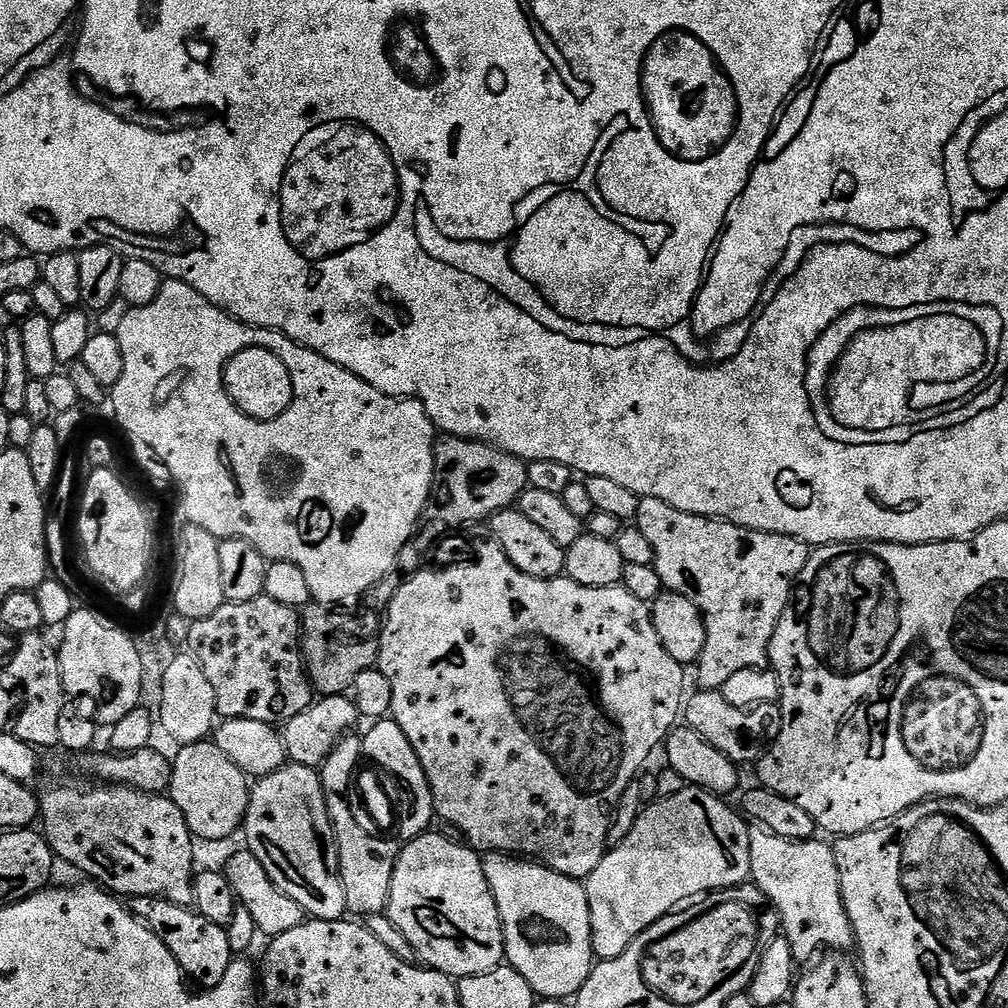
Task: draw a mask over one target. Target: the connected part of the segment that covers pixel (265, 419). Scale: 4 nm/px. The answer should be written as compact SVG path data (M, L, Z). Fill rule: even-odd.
M265 348L238 350L238 354L220 368L220 388L224 388L224 396L228 396L232 408L236 408L240 416L248 416L248 420L258 418L259 424L276 424L280 415L286 414L294 394L292 375L286 370L286 362Z

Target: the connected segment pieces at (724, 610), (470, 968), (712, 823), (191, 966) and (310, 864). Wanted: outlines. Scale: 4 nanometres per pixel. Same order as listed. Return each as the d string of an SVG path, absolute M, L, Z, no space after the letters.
M649 496L641 499L634 526L638 530L642 530L642 534L646 534L646 539L650 542L650 546L654 546L654 567L658 570L658 578L662 578L665 589L682 594L682 598L690 598L690 602L694 602L694 606L698 606L698 610L704 616L706 646L702 650L700 659L694 668L697 678L700 679L699 687L704 690L718 690L733 674L738 674L741 670L765 667L768 664L768 647L774 638L774 630L786 610L788 600L792 596L792 590L796 586L796 579L800 577L808 561L810 555L809 545L782 534L770 534L769 532L750 530L749 528L731 524L725 520L714 520L710 516L695 516L689 512L678 510L658 498L650 498Z
M429 830L425 832L424 835L407 841L407 843L401 847L400 857L396 860L396 865L394 866L392 885L390 886L388 906L386 909L386 915L392 919L394 926L398 926L398 930L402 930L402 934L406 934L406 942L416 952L416 960L419 961L421 965L433 968L435 972L441 972L442 974L451 976L457 981L465 980L468 976L490 974L494 969L501 967L506 960L504 954L504 927L500 921L496 899L490 890L490 886L486 882L484 862L481 853L467 843L459 843L460 844L455 844L454 841L447 840L444 836L439 836L439 834L436 833L436 830Z
M685 786L678 794L666 796L649 803L641 811L640 816L630 830L630 834L626 834L624 841L604 853L602 862L598 862L598 866L591 872L586 881L588 901L590 902L590 922L592 923L592 954L597 961L618 958L618 954L625 952L630 946L630 942L634 942L634 938L638 938L638 934L645 932L651 924L658 922L663 916L669 916L670 913L677 911L681 906L687 905L693 898L703 897L709 892L718 892L722 888L737 888L751 877L748 824L745 817L737 809L736 813L734 809L727 808L724 804L727 803L721 797L705 792L702 788Z
M133 896L130 907L134 916L166 942L166 950L174 954L185 977L201 980L205 989L218 987L222 978L226 978L226 970L234 959L227 928L214 926L214 922L202 918L202 914L191 907L161 900L158 896Z
M288 762L274 774L259 777L248 794L242 836L248 839L247 851L252 852L254 858L262 862L266 874L270 874L270 882L294 898L309 917L317 920L345 919L348 903L340 877L340 848L336 844L336 831L328 813L328 803L324 801L324 787L320 784L317 769Z

